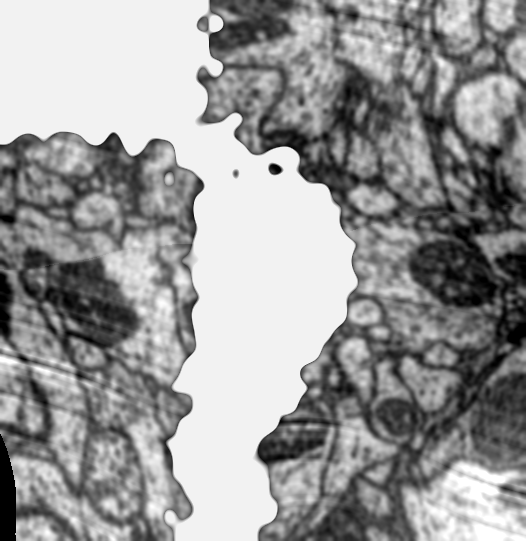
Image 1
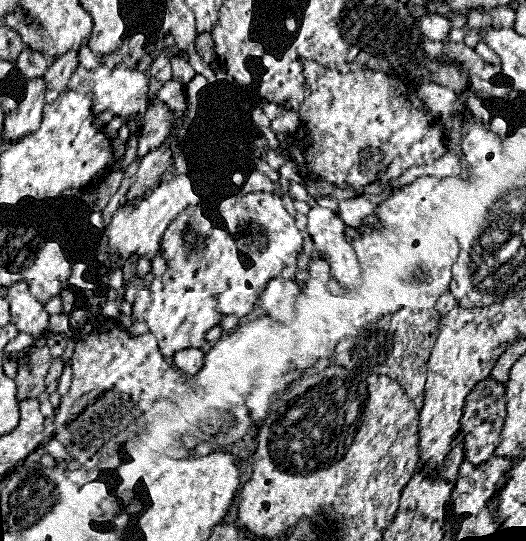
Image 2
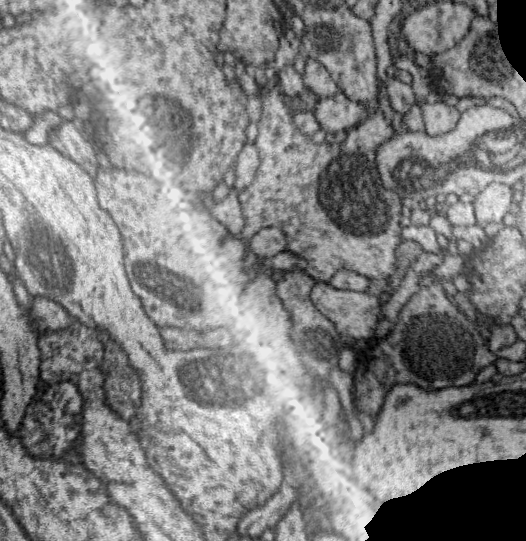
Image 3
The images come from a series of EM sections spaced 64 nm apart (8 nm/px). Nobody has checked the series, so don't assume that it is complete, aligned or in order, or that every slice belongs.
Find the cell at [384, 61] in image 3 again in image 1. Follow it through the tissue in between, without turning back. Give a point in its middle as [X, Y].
[446, 76]

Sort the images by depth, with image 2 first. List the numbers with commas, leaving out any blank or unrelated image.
2, 1, 3

